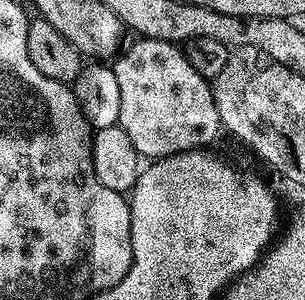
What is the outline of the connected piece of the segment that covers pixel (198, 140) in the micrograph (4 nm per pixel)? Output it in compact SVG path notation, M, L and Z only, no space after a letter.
M136 38L135 45L114 62L117 85L121 85L118 126L129 133L140 156L154 161L184 151L206 148L221 131L211 83L197 73L174 42Z

